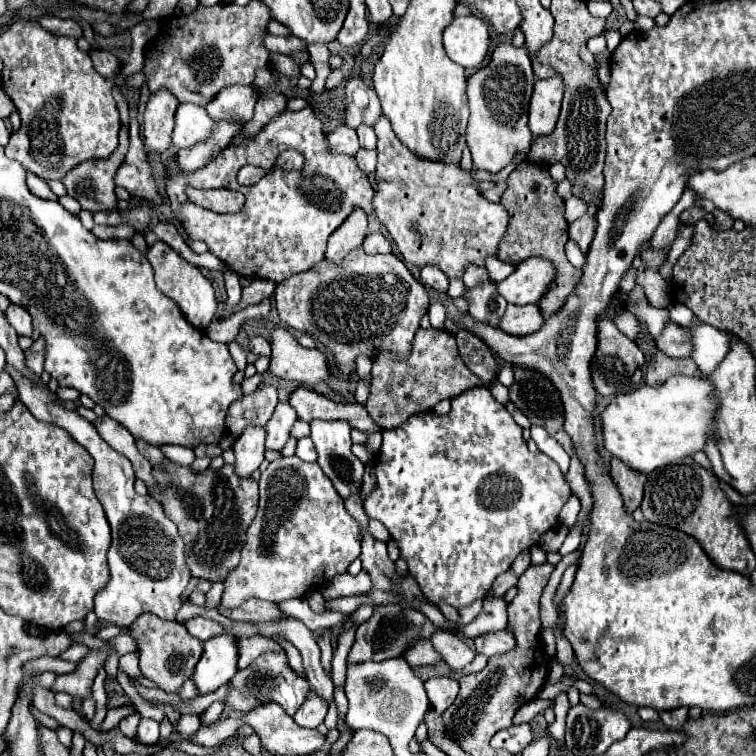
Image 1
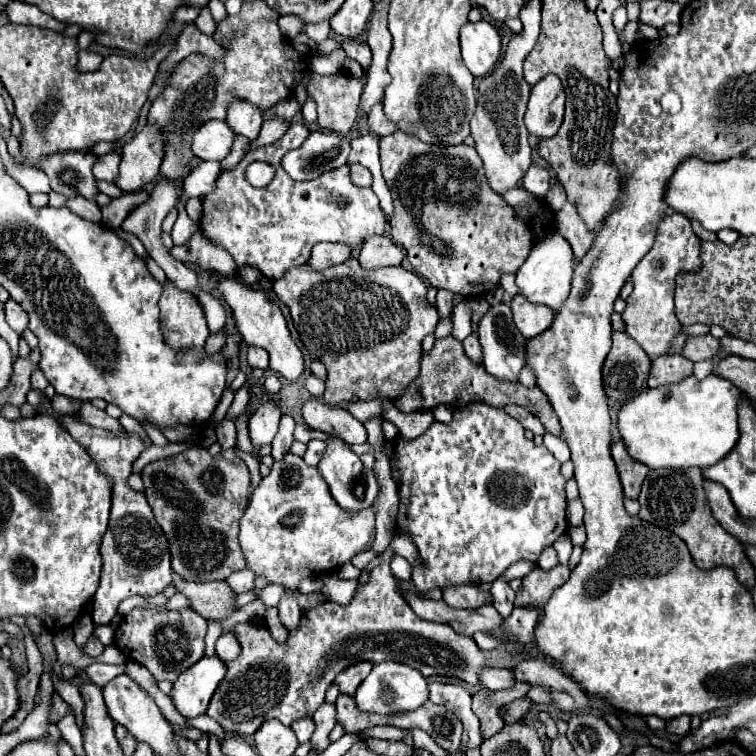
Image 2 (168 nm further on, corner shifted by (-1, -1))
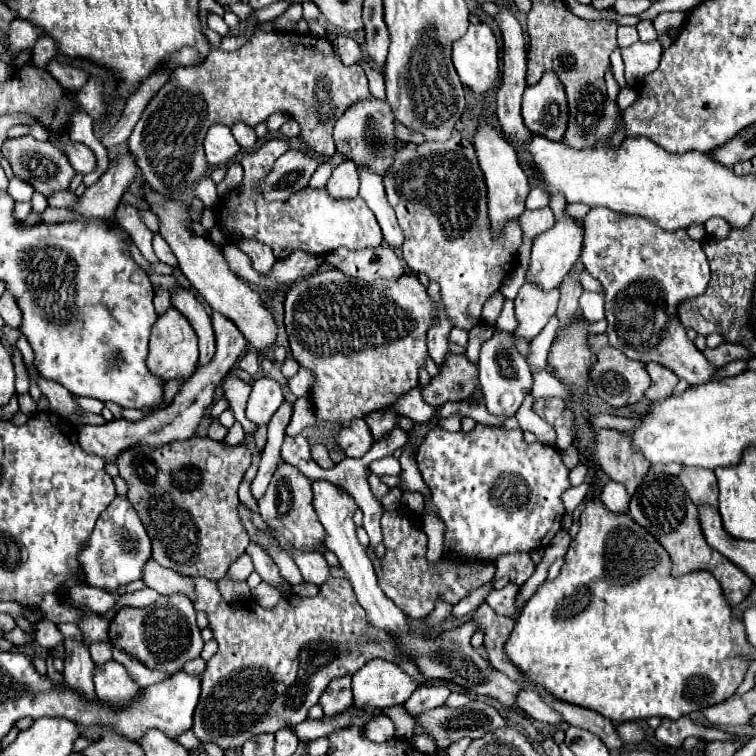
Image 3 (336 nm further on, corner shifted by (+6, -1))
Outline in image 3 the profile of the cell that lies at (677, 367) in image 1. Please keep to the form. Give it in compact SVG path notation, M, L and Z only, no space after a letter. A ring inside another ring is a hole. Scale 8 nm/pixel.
M648 363L646 369L652 377L652 385L646 389L646 399L656 401L656 399L664 399L672 395L678 383L678 375L674 371L668 371L666 367L660 367L658 363Z

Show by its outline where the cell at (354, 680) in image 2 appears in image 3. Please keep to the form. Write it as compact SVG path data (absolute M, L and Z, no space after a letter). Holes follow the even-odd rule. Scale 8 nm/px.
M344 675L344 679L332 679L320 697L320 705L324 715L338 715L352 707L352 675Z

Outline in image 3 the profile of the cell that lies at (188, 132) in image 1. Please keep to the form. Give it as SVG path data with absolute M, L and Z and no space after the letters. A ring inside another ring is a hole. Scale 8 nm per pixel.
M216 125L208 129L208 135L204 139L204 153L210 165L228 165L240 151L240 145L230 133L230 127Z

